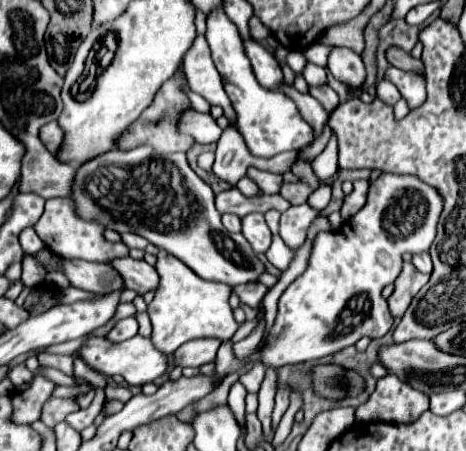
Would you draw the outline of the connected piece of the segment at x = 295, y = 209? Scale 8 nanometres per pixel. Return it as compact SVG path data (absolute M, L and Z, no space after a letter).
M308 204L290 206L286 212L282 212L282 218L280 218L280 236L282 236L282 240L290 248L300 246L306 240L308 226L316 218L316 214L318 212L312 210Z

